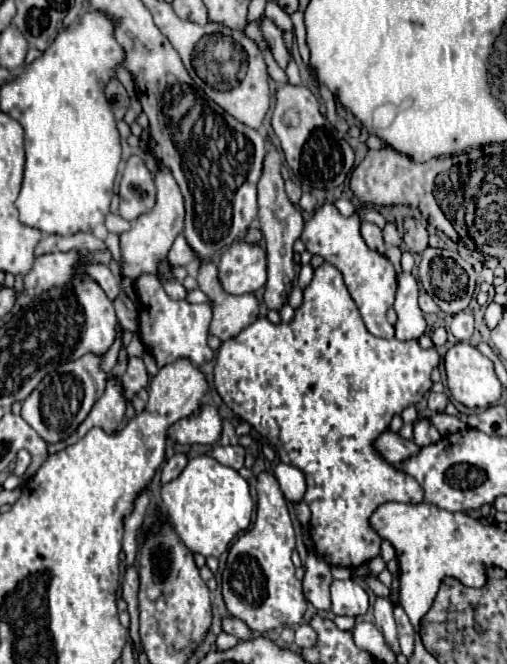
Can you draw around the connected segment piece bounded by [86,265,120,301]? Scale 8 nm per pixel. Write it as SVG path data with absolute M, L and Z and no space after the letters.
M86 265L86 271L90 273L90 277L94 281L98 281L98 285L104 289L104 293L108 295L110 301L116 299L116 295L120 293L120 285L118 281L114 279L112 271L106 267L106 265Z

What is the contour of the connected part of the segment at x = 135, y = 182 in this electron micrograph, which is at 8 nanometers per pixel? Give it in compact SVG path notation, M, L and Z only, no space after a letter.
M134 155L128 159L122 181L120 181L120 217L134 221L142 213L148 213L156 203L156 187L150 171L142 157Z

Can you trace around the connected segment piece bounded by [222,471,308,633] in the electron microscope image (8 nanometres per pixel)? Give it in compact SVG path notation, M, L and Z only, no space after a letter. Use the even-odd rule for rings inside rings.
M268 471L260 473L256 493L256 523L230 547L226 569L222 573L222 595L232 617L242 619L252 631L266 633L278 625L290 627L300 623L308 603L302 591L302 581L294 575L290 559L294 549L294 529L288 503L276 477Z

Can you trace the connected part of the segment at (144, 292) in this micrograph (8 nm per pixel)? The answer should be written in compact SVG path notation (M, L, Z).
M140 275L136 281L138 305L140 305L140 337L146 349L154 355L156 365L164 367L178 359L188 359L194 365L204 365L214 357L214 351L208 347L208 327L212 321L212 307L192 305L188 301L174 301L168 297L161 281L156 275Z

